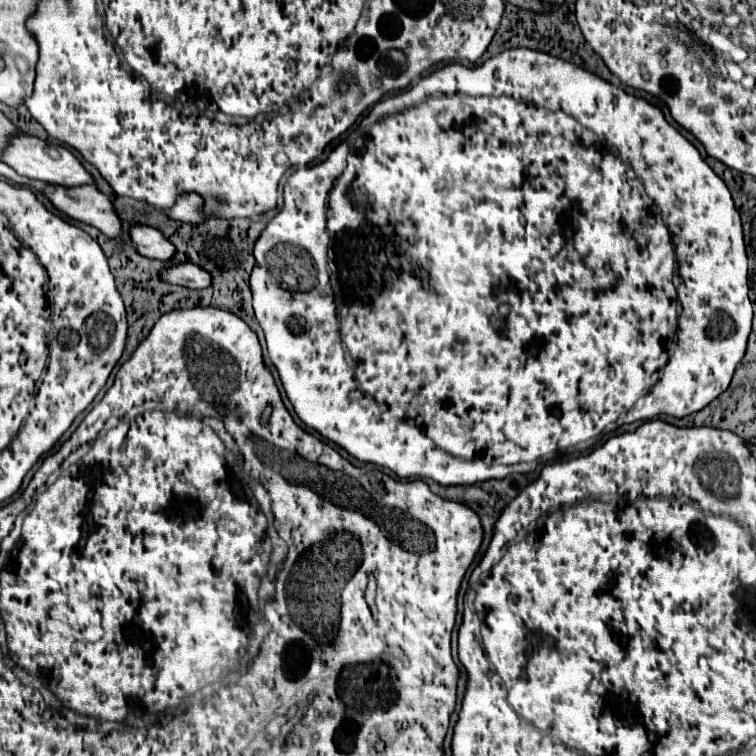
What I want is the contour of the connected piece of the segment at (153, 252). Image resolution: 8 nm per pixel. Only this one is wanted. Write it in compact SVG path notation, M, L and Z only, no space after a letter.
M131 225L129 237L143 257L157 259L157 261L169 261L175 253L175 247L161 235L161 231L147 227L147 225Z

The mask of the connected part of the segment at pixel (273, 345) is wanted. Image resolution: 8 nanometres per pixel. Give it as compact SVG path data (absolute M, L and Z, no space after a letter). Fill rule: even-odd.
M517 47L487 59L479 67L449 63L443 69L437 69L431 75L423 77L411 89L399 95L393 95L389 99L381 99L361 119L359 127L355 127L353 133L347 139L343 139L323 163L315 167L295 169L289 175L285 183L283 199L285 199L283 209L271 219L271 223L263 229L263 233L259 235L255 243L255 249L253 249L255 265L251 271L253 309L267 339L271 363L275 365L279 373L279 379L283 383L283 389L291 405L295 407L295 413L301 417L301 421L307 427L315 429L325 439L343 447L357 461L391 469L401 479L431 477L439 485L473 485L473 483L481 483L489 479L503 479L511 473L517 473L513 463L529 463L541 457L553 459L553 457L571 455L573 449L581 447L579 443L599 437L615 421L620 426L633 421L655 419L661 415L671 415L677 419L687 417L707 407L713 399L717 399L729 387L735 367L741 363L747 349L747 337L751 333L751 319L753 319L753 307L749 301L749 285L747 285L749 281L747 249L743 241L741 217L735 209L735 203L723 179L717 177L713 169L701 159L699 151L673 125L667 123L659 107L655 107L643 97L625 93L623 89L603 81L591 71L585 71L565 59L551 57L549 53L543 53L543 51ZM569 225L573 227L573 239L567 241L565 227ZM325 249L329 249L327 259L333 261L331 291L329 291L331 281L327 273ZM675 253L679 253L677 291L673 287ZM289 259L299 259L299 271L293 271L293 267L289 265ZM675 335L677 335L677 345L675 345L675 353L669 359L669 349L675 341ZM343 347L349 351L353 359L353 367L349 371Z

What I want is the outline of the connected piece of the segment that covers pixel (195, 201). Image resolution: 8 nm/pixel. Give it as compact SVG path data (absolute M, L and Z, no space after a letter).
M181 193L175 201L173 207L165 209L165 215L173 221L181 221L181 223L203 223L209 217L205 217L207 213L203 211L205 207L205 199L201 199L201 195L189 195L189 193Z

